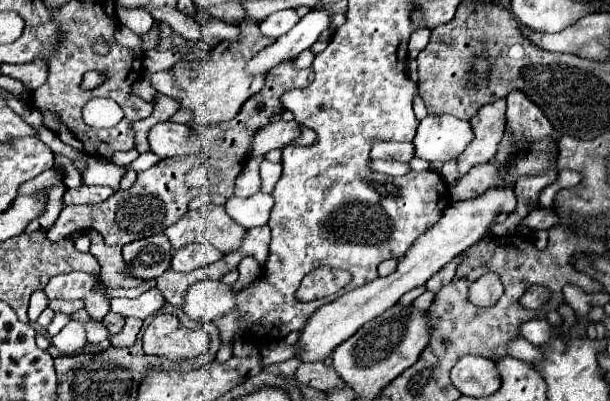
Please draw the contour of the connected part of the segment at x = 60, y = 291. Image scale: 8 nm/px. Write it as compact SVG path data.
M71 272L71 274L59 274L49 280L45 286L45 294L49 300L61 298L61 300L81 300L85 302L85 310L95 318L103 320L105 314L111 310L109 296L103 292L107 284L87 272Z

